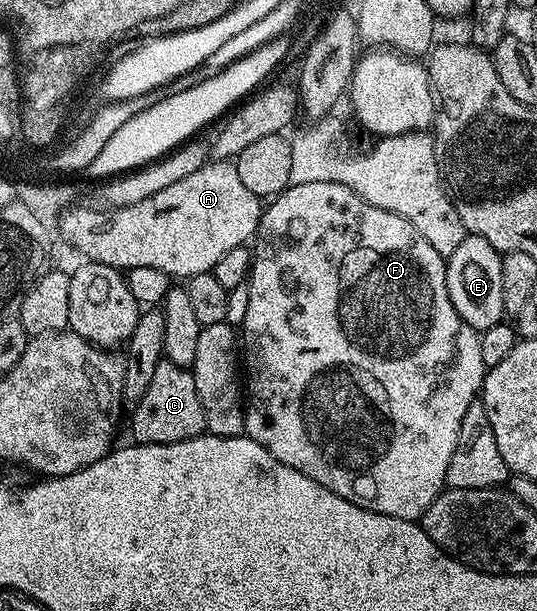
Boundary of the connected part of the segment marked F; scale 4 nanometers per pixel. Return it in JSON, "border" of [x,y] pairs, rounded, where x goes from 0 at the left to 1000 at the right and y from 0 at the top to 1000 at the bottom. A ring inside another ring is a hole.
{"border":[[[628,296],[540,303],[507,324],[492,337],[467,412],[471,439],[460,458],[460,516],[445,535],[453,547],[453,597],[464,602],[456,709],[475,725],[497,732],[520,758],[564,771],[564,777],[587,784],[587,791],[609,797],[609,804],[695,840],[777,853],[831,799],[832,758],[840,758],[840,745],[847,745],[862,679],[870,679],[870,666],[890,655],[907,609],[899,579],[892,576],[892,545],[857,520],[834,486],[831,422],[821,421],[818,411],[810,411],[810,404],[803,404],[803,398],[750,358],[750,352],[683,332]]]}

